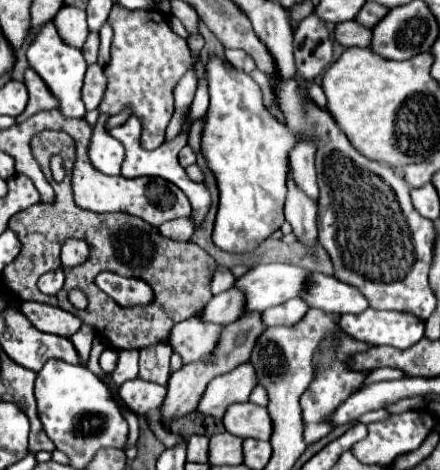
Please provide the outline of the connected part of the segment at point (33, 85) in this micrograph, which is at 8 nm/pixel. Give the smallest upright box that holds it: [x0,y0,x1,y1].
[17,69,59,121]

